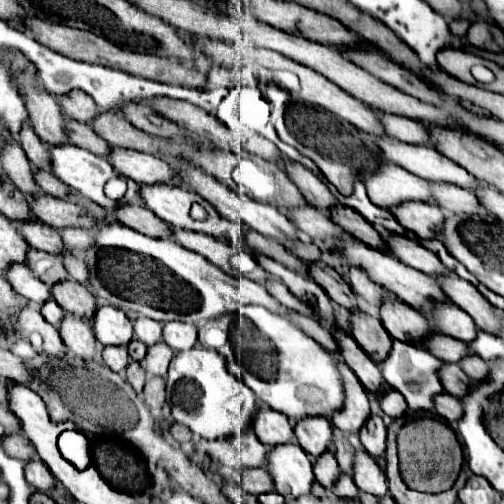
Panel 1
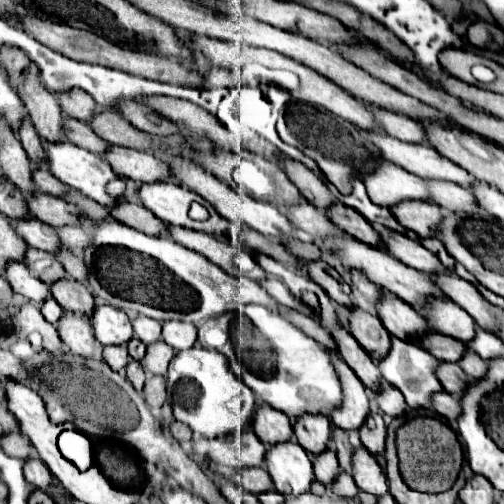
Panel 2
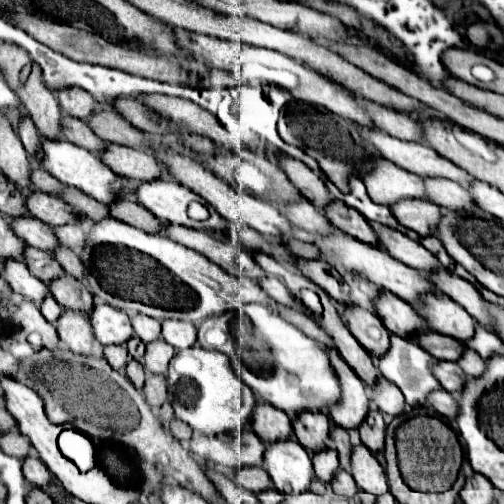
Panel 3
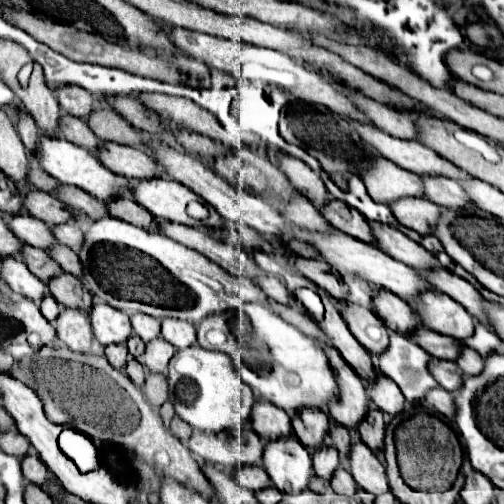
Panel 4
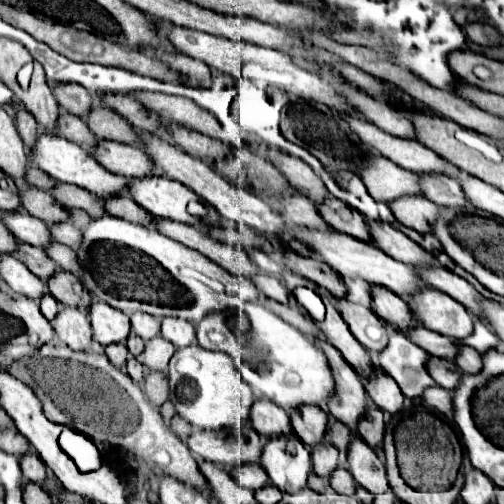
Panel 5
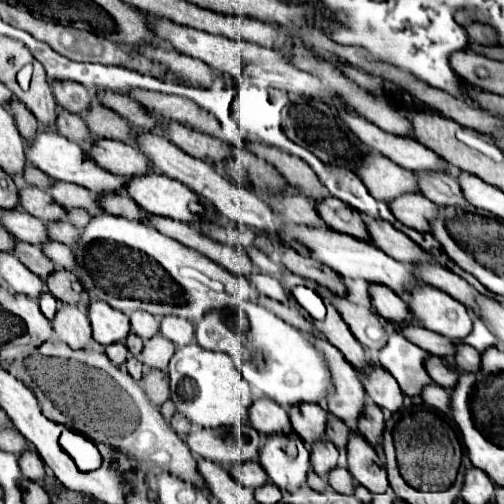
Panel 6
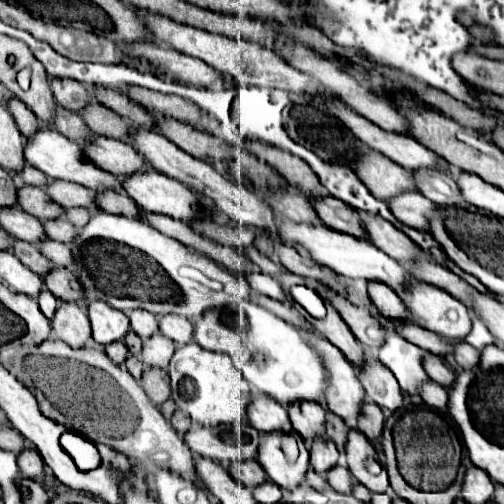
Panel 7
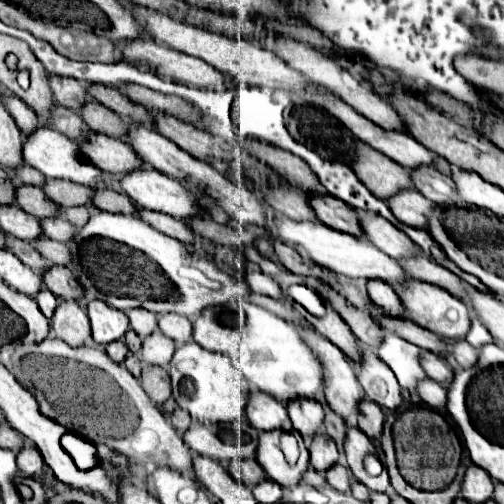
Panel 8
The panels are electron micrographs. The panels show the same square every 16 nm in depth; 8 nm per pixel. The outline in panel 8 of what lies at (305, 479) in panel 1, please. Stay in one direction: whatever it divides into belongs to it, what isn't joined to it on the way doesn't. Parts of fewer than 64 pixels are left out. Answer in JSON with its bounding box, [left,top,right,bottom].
[256,432,308,488]

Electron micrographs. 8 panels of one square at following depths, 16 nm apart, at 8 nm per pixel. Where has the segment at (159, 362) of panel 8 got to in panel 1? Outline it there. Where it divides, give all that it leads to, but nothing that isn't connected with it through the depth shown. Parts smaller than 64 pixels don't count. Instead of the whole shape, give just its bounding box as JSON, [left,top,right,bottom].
[140,342,174,378]

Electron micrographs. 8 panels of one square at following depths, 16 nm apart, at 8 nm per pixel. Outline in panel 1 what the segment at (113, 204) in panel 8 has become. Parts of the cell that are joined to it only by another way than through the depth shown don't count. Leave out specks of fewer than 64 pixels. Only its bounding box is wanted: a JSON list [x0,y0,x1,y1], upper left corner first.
[116,204,172,238]

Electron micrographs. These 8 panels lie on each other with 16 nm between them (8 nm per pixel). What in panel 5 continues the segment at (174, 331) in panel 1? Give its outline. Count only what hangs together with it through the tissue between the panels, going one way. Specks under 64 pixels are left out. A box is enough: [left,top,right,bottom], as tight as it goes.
[162,318,196,348]

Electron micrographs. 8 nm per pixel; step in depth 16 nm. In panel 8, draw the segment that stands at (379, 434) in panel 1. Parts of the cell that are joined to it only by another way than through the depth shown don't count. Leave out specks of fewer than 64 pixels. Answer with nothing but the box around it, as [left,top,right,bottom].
[356,402,384,440]

